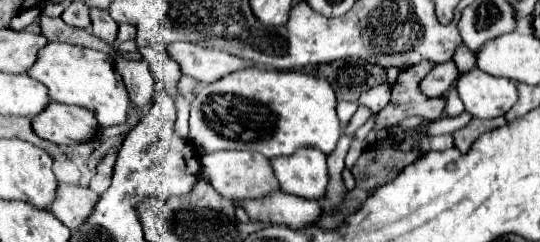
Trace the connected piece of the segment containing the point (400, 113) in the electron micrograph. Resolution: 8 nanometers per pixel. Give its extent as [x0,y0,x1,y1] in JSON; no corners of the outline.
[377,60,445,130]

